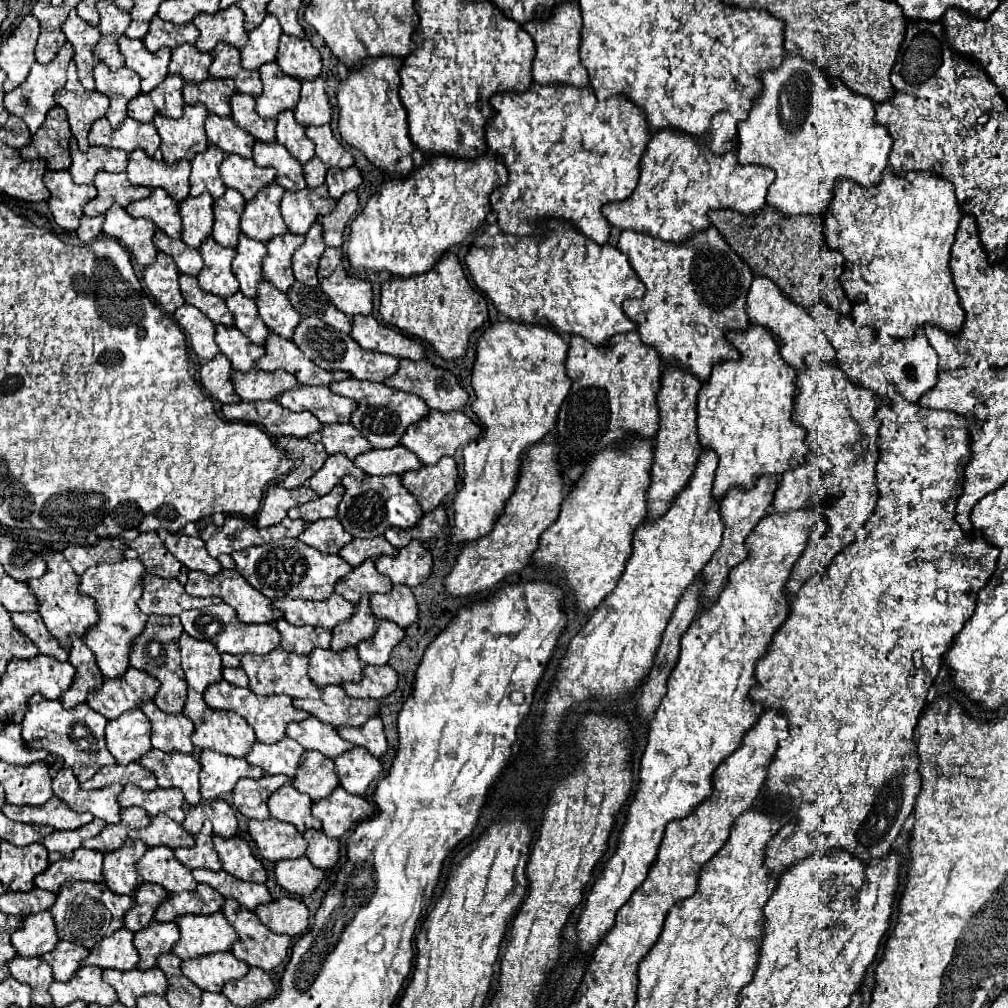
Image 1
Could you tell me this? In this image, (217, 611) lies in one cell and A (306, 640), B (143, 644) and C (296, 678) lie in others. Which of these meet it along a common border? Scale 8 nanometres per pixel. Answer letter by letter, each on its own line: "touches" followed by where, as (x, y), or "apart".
A: touches (278, 632)
B: touches (181, 623)
C: touches (260, 654)

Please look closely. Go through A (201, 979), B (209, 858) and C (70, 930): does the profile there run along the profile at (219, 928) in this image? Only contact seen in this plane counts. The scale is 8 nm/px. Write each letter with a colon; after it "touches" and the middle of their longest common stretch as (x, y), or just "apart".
A: touches (205, 954)
B: apart
C: apart

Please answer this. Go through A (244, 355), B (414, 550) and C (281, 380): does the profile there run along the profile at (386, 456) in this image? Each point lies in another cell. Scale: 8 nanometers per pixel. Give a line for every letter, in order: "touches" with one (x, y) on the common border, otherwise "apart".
A: apart
B: apart
C: apart

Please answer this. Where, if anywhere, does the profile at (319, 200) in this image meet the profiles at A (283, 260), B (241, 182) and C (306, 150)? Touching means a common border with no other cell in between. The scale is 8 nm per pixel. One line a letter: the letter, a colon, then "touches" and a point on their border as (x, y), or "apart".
A: touches (295, 232)
B: apart
C: apart

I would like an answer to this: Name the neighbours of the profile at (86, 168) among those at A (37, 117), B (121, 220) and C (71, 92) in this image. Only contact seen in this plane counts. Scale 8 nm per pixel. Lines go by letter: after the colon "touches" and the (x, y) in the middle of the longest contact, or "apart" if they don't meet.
A: apart
B: apart
C: touches (78, 145)

